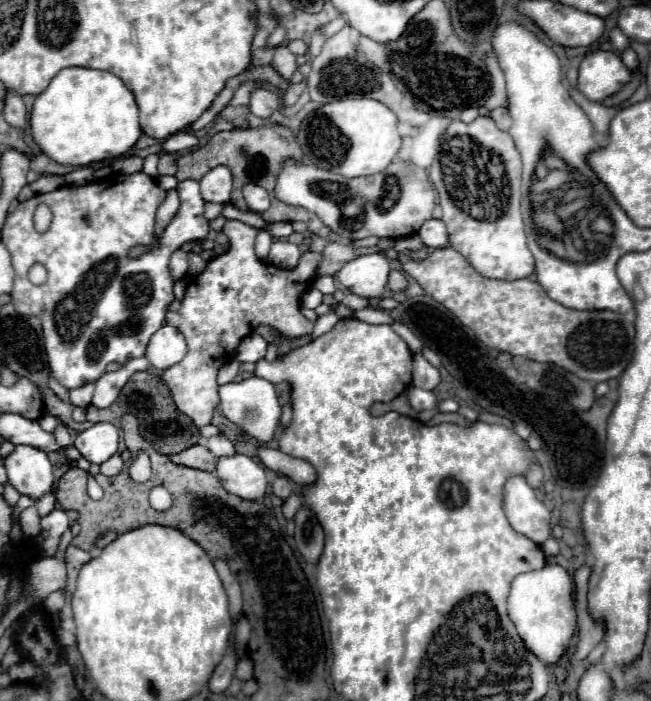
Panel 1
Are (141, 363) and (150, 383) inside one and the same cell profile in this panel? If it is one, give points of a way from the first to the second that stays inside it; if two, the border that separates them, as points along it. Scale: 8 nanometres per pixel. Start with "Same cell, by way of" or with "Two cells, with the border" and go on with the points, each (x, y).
Two cells, with the border (91, 403), (98, 408), (108, 408), (108, 406), (111, 406), (116, 401), (126, 382), (136, 372), (151, 370)

